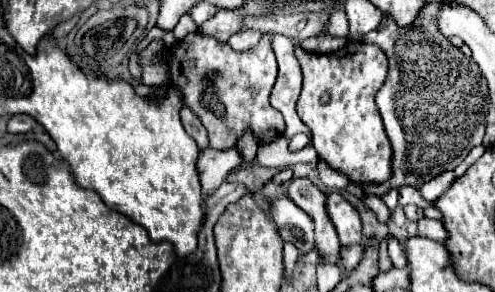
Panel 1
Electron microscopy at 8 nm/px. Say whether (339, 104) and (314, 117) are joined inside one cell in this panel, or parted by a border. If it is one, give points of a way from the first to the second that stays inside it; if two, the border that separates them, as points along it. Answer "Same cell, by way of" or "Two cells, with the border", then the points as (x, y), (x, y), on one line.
Same cell, by way of (314, 115)

